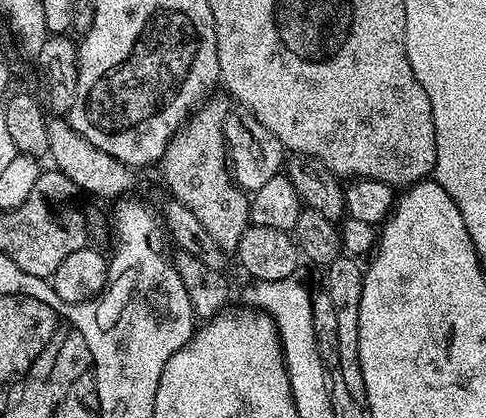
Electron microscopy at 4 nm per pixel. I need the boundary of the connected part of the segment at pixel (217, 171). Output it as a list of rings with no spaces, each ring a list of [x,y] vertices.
[[[217,98],[202,103],[186,118],[167,145],[159,167],[165,170],[165,183],[170,191],[168,194],[187,205],[191,213],[199,217],[203,229],[211,233],[222,250],[233,253],[239,245],[239,237],[243,237],[245,230],[251,226],[250,196],[233,182],[225,146],[225,103]]]

